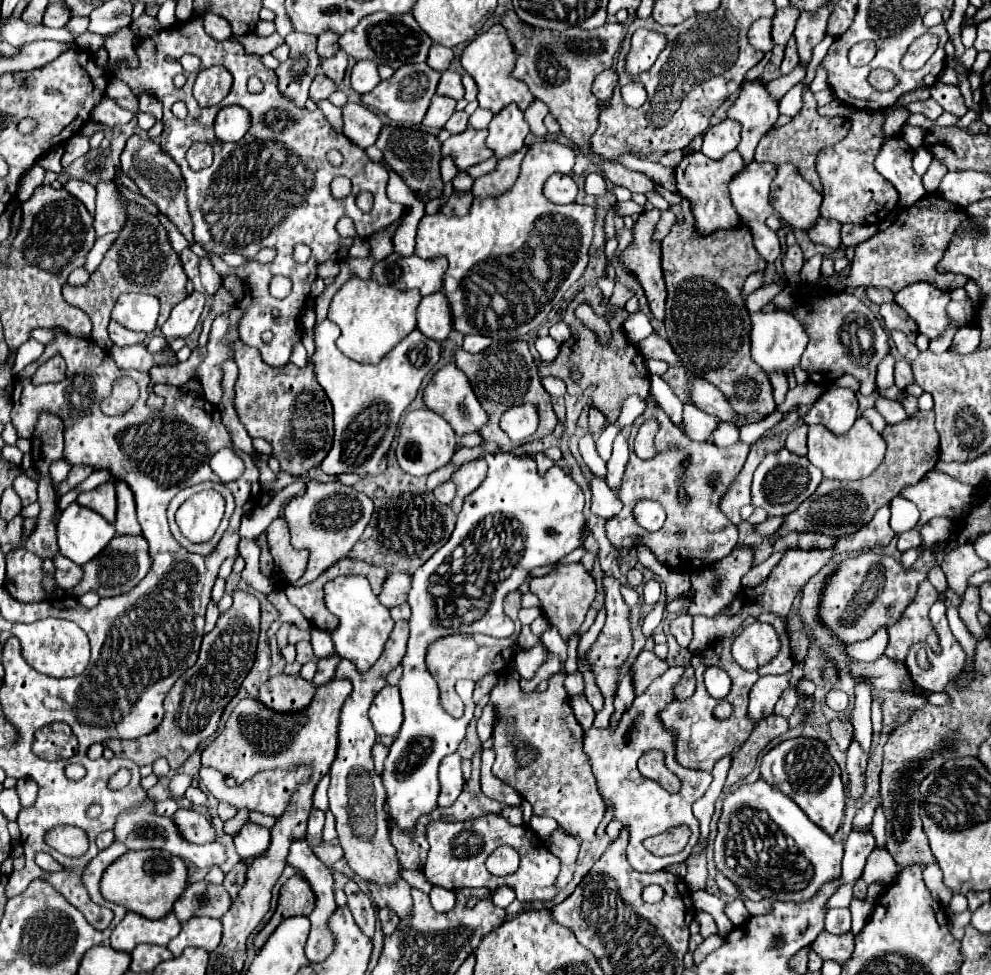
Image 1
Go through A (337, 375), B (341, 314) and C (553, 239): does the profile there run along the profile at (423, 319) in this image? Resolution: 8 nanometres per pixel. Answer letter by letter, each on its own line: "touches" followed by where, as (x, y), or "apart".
A: touches (426, 335)
B: touches (416, 311)
C: touches (449, 307)

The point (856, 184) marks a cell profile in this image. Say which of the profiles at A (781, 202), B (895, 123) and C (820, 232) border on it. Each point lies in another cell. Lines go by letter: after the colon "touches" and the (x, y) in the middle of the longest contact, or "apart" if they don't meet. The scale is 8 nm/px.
A: touches (820, 203)
B: touches (883, 124)
C: touches (831, 218)

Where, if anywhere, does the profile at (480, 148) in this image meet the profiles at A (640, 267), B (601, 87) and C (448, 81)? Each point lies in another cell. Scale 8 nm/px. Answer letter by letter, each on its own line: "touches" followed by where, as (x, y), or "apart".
A: apart
B: apart
C: apart

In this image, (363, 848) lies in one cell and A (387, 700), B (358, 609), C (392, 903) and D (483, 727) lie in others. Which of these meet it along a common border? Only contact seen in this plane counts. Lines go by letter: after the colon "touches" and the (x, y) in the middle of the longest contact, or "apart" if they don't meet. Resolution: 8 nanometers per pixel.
A: touches (369, 708)
B: touches (376, 661)
C: touches (385, 884)
D: apart

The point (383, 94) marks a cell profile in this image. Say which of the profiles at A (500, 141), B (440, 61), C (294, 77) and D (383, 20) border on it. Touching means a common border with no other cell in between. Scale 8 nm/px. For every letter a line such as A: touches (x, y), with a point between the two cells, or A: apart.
A: apart
B: touches (433, 68)
C: apart
D: touches (409, 63)

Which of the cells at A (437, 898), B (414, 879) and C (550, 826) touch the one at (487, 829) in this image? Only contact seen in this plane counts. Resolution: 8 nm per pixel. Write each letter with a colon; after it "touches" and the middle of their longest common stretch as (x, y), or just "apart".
A: touches (444, 888)
B: touches (426, 879)
C: touches (536, 833)

